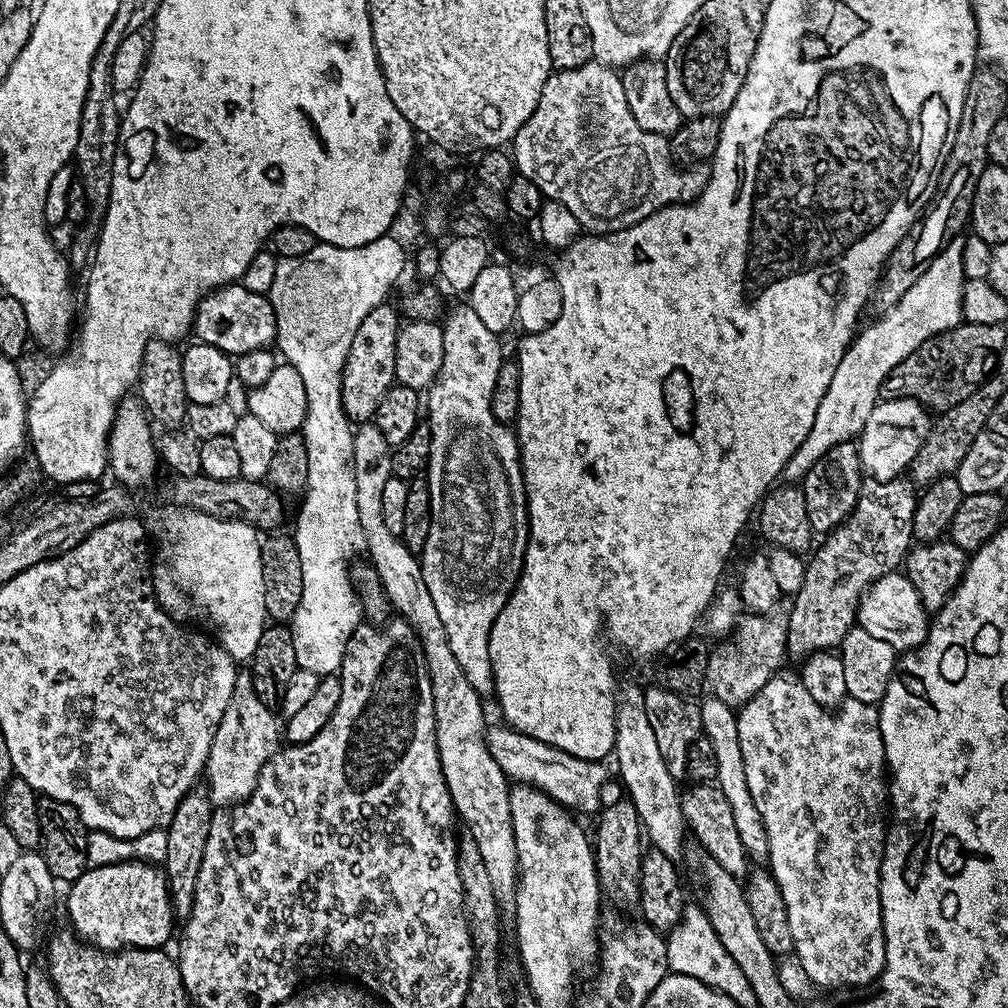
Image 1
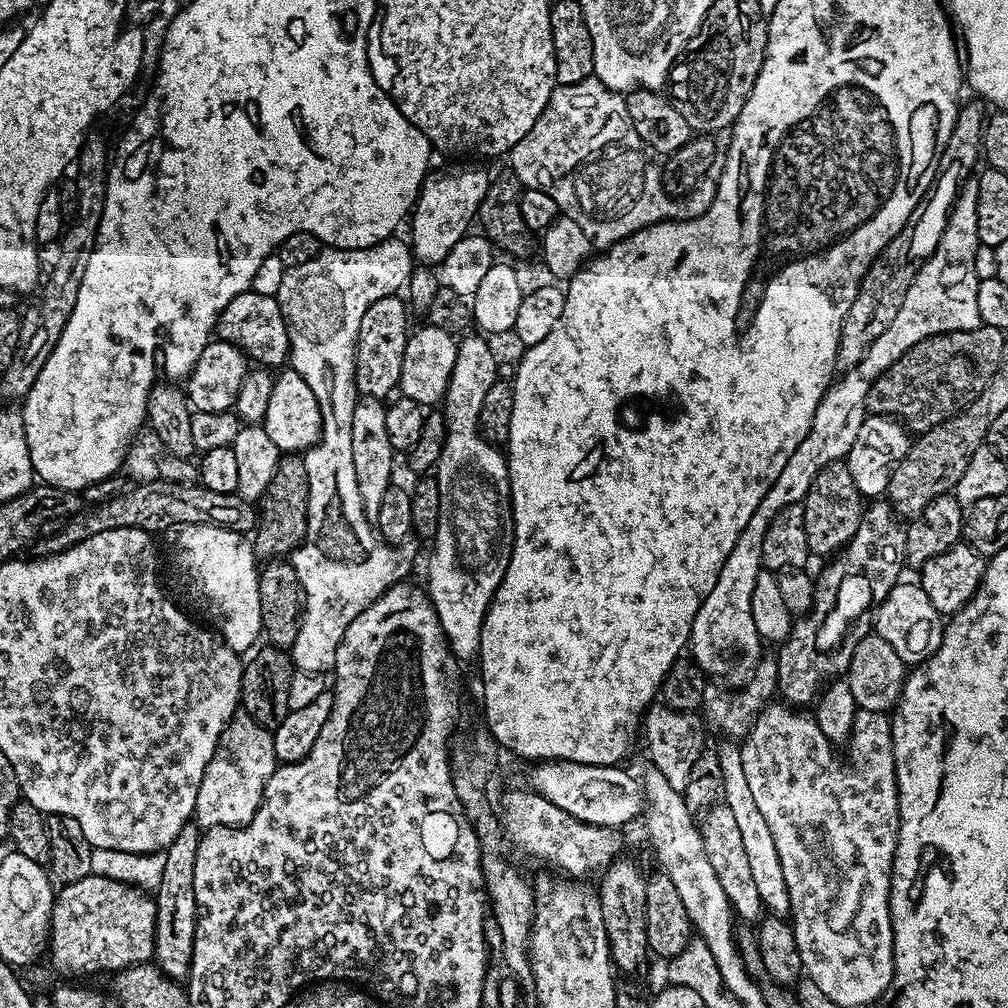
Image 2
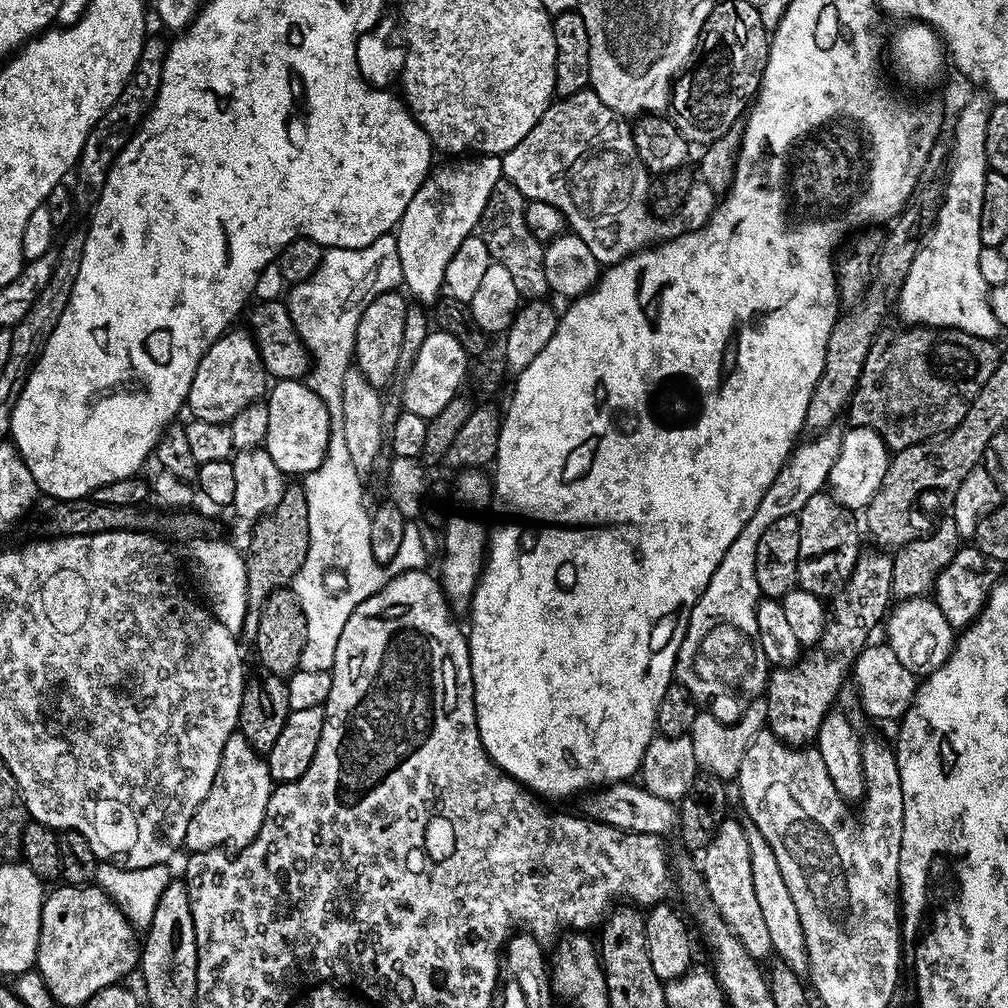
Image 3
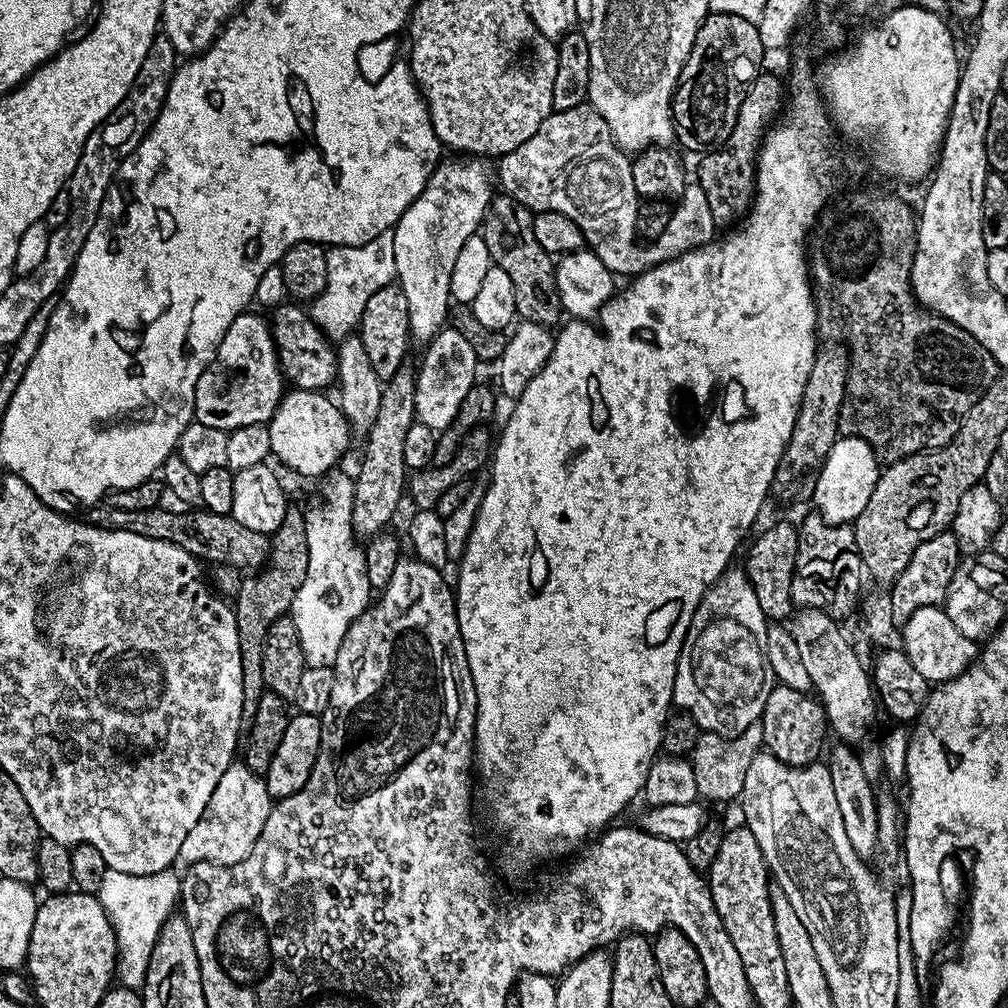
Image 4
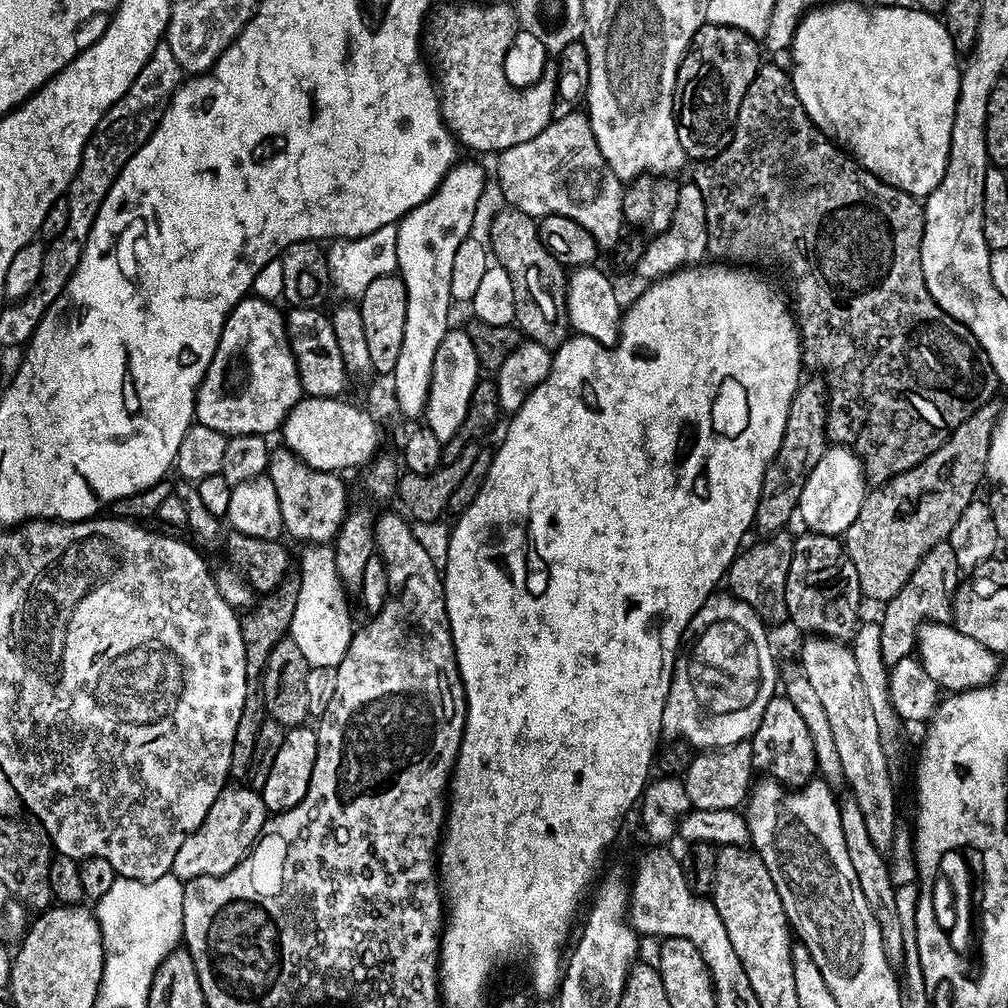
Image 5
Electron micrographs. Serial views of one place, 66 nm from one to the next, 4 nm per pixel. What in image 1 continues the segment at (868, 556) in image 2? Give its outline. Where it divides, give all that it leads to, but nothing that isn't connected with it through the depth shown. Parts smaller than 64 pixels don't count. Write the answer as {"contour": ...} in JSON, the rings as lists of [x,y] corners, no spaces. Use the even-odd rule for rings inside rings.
{"contour":[[[865,479],[860,486],[858,502],[847,520],[832,532],[823,537],[824,540],[815,549],[816,556],[809,555],[805,563],[805,581],[802,588],[791,601],[792,612],[788,617],[788,650],[787,655],[803,661],[805,656],[815,652],[826,652],[839,649],[846,634],[857,623],[856,608],[860,598],[869,586],[878,578],[897,571],[903,565],[909,548],[913,547],[912,519],[918,499],[918,492],[911,483],[885,482],[883,480]]]}

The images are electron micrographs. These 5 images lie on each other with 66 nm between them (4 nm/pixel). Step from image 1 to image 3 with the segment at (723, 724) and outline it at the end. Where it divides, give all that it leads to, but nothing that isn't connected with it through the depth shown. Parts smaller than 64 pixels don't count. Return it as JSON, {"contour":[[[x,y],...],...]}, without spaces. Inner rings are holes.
{"contour":[[[748,826],[744,833],[750,842],[750,874],[754,878],[754,895],[758,897],[766,930],[770,930],[772,951],[790,970],[807,973],[808,951],[806,938],[802,934],[802,918],[798,918],[798,909],[794,907],[794,898],[790,898],[790,889],[786,886],[786,878],[782,878],[782,870],[778,870],[778,858],[774,858],[770,844],[766,838],[762,838],[758,829]]]}

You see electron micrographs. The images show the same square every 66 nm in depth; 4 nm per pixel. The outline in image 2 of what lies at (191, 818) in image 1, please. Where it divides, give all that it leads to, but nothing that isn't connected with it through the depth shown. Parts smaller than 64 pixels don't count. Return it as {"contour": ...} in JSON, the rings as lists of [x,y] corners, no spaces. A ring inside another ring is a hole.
{"contour":[[[189,822],[170,842],[170,846],[163,849],[164,865],[162,866],[162,878],[154,890],[156,902],[156,955],[154,963],[174,981],[184,982],[188,979],[188,971],[192,965],[192,947],[194,946],[194,934],[196,933],[196,899],[194,898],[194,862],[198,858],[198,846],[200,845],[201,829],[195,823]]]}

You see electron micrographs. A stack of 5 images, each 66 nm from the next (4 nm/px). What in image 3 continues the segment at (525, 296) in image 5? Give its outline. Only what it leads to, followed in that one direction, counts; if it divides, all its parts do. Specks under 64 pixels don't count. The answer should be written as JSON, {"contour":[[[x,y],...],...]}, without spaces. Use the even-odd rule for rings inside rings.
{"contour":[[[501,178],[486,202],[486,210],[482,210],[478,234],[486,242],[486,250],[490,250],[493,261],[506,266],[506,270],[510,270],[516,283],[526,289],[529,297],[540,298],[549,291],[543,272],[545,245],[538,238],[534,238],[530,226],[526,226],[525,203],[524,195],[520,193],[518,186]]]}

